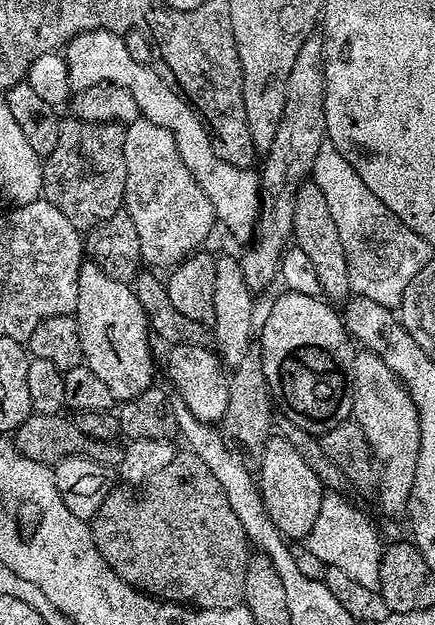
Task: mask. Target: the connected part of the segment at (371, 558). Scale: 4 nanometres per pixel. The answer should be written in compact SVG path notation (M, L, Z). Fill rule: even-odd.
M343 492L324 493L321 500L321 512L317 512L317 520L305 540L313 556L321 560L324 567L341 568L341 572L353 576L365 588L378 590L381 580L381 556L385 545L379 539L371 518L359 506L354 506Z

